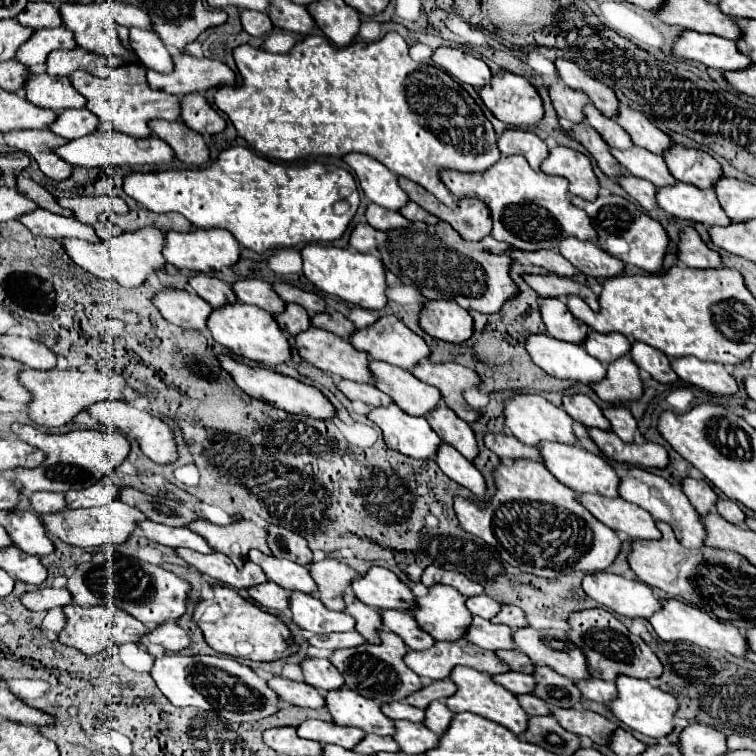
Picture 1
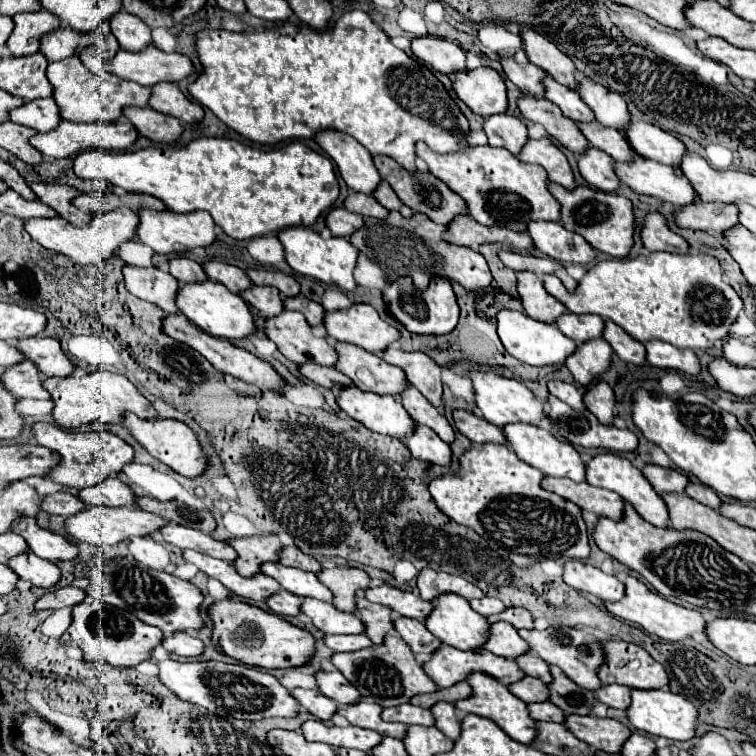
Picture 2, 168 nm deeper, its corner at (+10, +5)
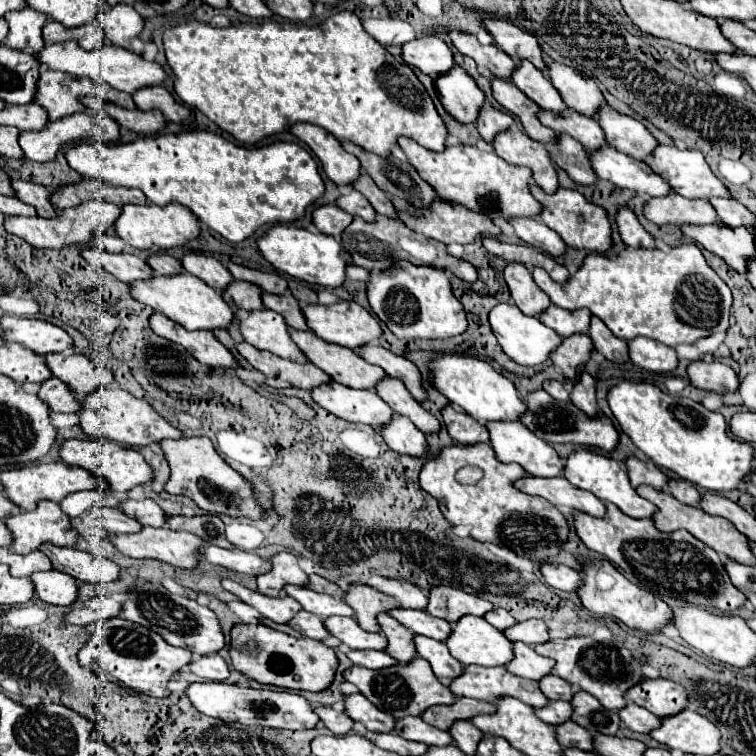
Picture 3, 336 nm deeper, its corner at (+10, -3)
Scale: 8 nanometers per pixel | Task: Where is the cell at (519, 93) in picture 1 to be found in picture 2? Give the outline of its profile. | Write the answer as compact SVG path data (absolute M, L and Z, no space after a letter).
M477 67L451 77L453 89L461 101L465 101L473 113L489 117L505 113L509 109L507 87L503 77L491 67Z

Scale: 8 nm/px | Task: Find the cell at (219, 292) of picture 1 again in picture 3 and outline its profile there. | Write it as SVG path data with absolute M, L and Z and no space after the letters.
M157 253L157 255L147 257L147 263L153 269L153 273L157 273L157 275L177 275L177 273L183 273L183 267L181 267L179 259L171 257L171 255Z

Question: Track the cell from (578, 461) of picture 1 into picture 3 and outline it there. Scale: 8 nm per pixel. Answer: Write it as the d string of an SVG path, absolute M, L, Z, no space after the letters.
M487 421L485 427L489 431L489 445L501 463L519 463L529 475L535 477L557 477L563 473L563 459L557 455L557 451L543 439L529 433L521 421Z

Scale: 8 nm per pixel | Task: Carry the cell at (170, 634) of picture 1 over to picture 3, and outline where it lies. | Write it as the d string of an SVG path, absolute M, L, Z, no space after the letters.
M207 655L189 665L189 671L199 675L203 681L225 683L229 677L229 665L223 661L221 655Z

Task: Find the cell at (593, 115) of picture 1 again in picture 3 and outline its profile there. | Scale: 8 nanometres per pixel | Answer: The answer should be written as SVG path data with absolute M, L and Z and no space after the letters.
M517 61L513 73L511 73L511 83L517 85L531 101L535 101L541 109L553 111L553 113L563 113L567 107L561 101L561 95L557 89L553 89L551 81L529 61Z

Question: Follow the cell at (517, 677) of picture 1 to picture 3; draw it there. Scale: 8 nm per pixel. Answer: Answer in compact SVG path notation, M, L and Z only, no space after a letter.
M549 701L547 707L535 709L535 713L537 713L537 717L541 717L541 721L545 721L549 725L561 725L571 719L573 705L567 701Z

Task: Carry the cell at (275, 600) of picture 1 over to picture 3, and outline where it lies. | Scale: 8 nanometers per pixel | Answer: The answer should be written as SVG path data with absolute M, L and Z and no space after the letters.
M299 611L289 625L295 631L299 631L303 637L309 637L315 641L327 641L331 637L331 633L325 629L323 621L319 617L315 617L313 613L307 613L307 611Z

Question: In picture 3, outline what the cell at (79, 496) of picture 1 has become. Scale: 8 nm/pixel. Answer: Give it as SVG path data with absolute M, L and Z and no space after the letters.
M127 499L123 503L123 511L129 517L137 519L141 525L149 525L149 527L165 527L165 521L167 521L165 511L151 499L145 499L145 501Z

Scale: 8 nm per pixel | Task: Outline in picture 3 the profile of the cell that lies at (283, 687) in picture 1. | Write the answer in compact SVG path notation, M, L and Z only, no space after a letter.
M321 707L321 709L315 709L315 713L321 717L323 725L333 731L335 735L347 735L351 729L353 729L353 719L347 715L347 713L341 713L341 711L335 711L331 707Z

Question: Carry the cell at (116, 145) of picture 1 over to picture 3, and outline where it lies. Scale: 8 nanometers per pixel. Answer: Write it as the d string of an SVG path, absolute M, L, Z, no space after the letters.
M75 113L59 121L49 121L41 131L21 131L19 133L19 145L25 153L25 159L31 159L31 161L53 161L61 145L89 141L89 139L103 141L103 143L117 141L119 139L117 121L113 121L109 115L103 115L103 113Z

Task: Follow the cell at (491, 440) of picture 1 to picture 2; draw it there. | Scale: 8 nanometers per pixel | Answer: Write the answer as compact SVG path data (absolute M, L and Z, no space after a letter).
M453 411L453 419L455 419L455 427L471 441L471 443L505 443L505 435L501 427L493 427L489 421L485 421L483 417L477 417L475 413L467 413L467 411Z

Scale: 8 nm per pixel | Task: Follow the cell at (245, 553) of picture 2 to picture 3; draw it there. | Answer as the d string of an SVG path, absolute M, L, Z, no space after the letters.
M277 553L275 557L271 557L271 563L273 563L273 569L257 577L259 593L269 597L279 597L283 587L289 583L299 587L309 585L309 575L299 567L299 561L293 553Z

